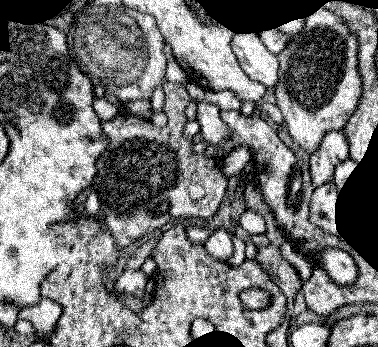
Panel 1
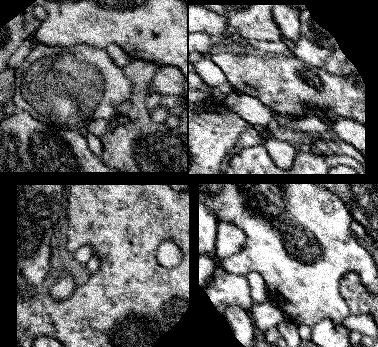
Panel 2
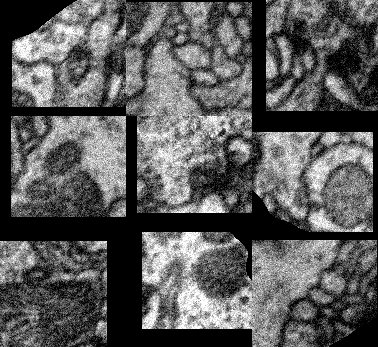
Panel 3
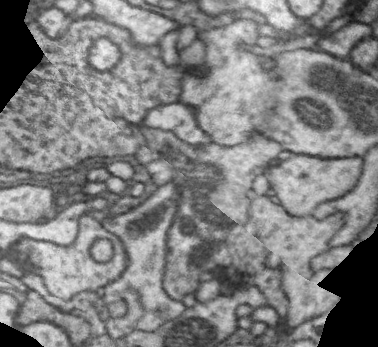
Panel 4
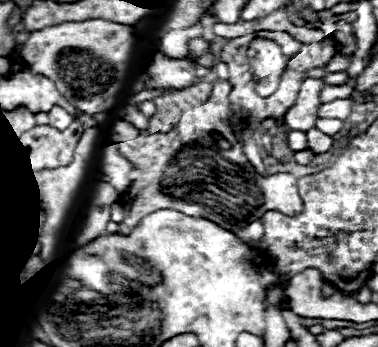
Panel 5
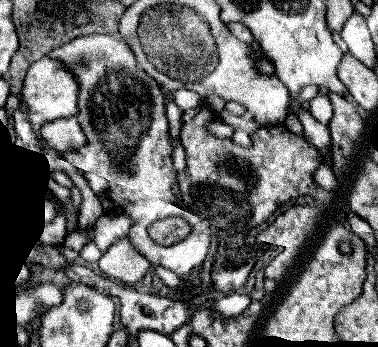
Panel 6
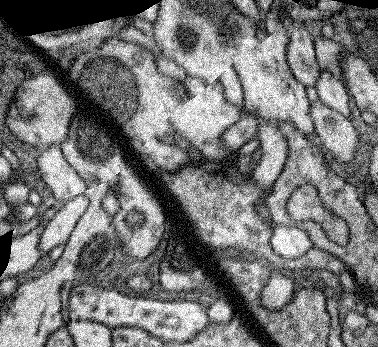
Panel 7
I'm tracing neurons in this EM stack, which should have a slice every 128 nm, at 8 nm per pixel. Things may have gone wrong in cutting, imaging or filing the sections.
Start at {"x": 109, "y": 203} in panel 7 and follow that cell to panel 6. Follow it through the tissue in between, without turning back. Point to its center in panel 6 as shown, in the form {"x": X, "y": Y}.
{"x": 109, "y": 229}

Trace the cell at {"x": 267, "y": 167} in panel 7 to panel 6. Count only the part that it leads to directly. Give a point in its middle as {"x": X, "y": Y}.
{"x": 322, "y": 109}

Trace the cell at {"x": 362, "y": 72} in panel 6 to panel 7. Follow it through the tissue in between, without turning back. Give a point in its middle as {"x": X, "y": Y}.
{"x": 337, "y": 132}

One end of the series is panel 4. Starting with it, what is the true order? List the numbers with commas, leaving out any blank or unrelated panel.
4, 5, 3, 1, 2, 6, 7

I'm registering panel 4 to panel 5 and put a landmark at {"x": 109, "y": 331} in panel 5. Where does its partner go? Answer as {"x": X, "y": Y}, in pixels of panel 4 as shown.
{"x": 346, "y": 83}

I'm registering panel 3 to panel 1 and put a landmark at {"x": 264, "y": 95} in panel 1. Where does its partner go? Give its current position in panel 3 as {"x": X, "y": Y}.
{"x": 168, "y": 27}

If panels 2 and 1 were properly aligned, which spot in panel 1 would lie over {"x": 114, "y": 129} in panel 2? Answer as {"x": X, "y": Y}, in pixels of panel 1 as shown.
{"x": 125, "y": 124}

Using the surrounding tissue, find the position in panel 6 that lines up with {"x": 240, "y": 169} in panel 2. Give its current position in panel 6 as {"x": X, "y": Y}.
{"x": 296, "y": 215}

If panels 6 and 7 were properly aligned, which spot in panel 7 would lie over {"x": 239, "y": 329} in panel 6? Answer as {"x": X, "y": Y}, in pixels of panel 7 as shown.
{"x": 197, "y": 334}

